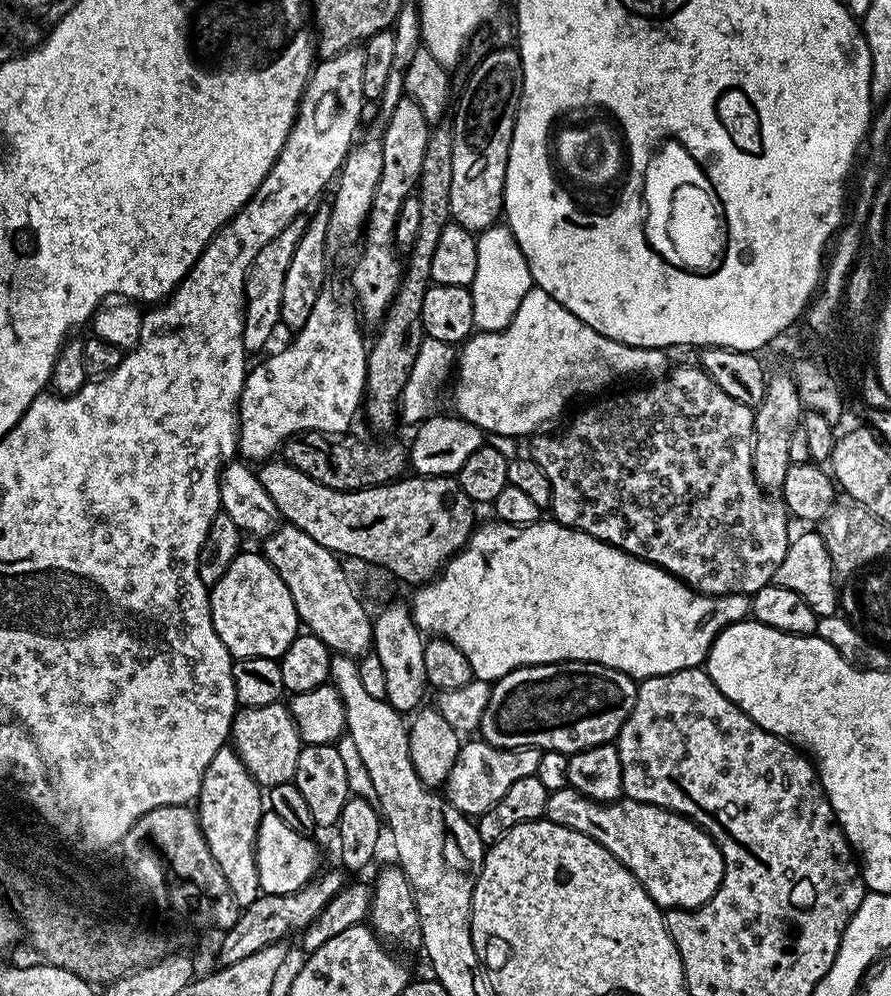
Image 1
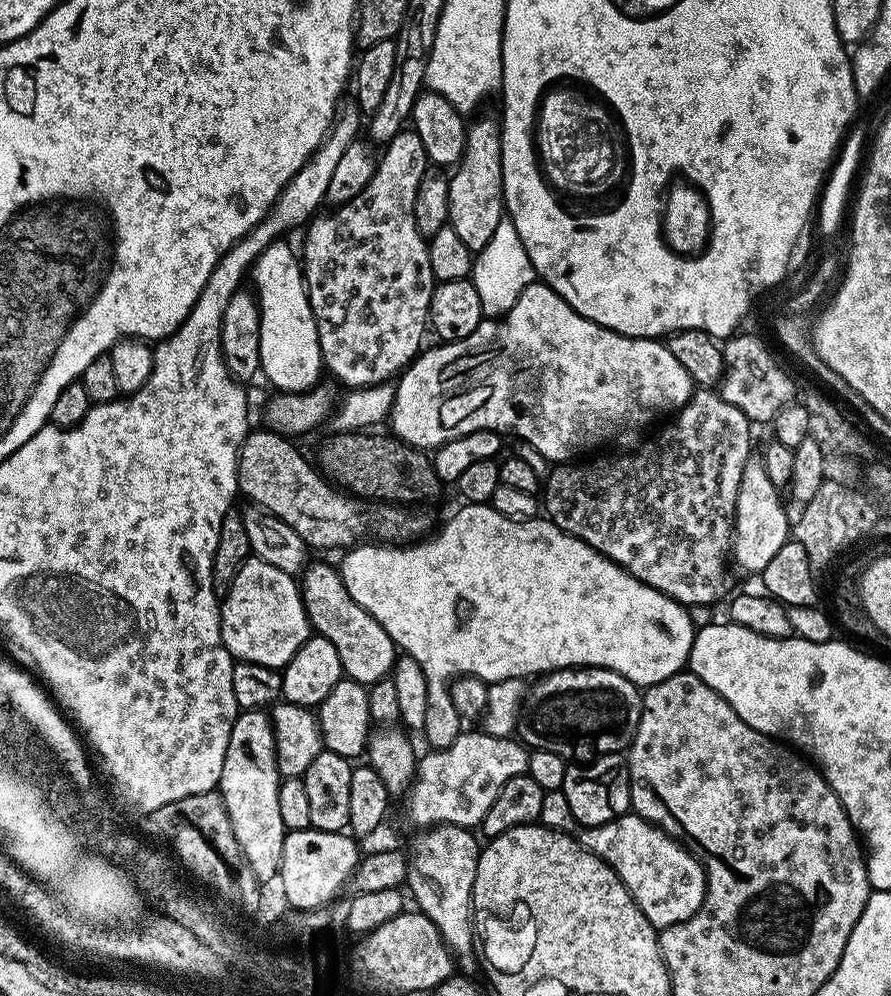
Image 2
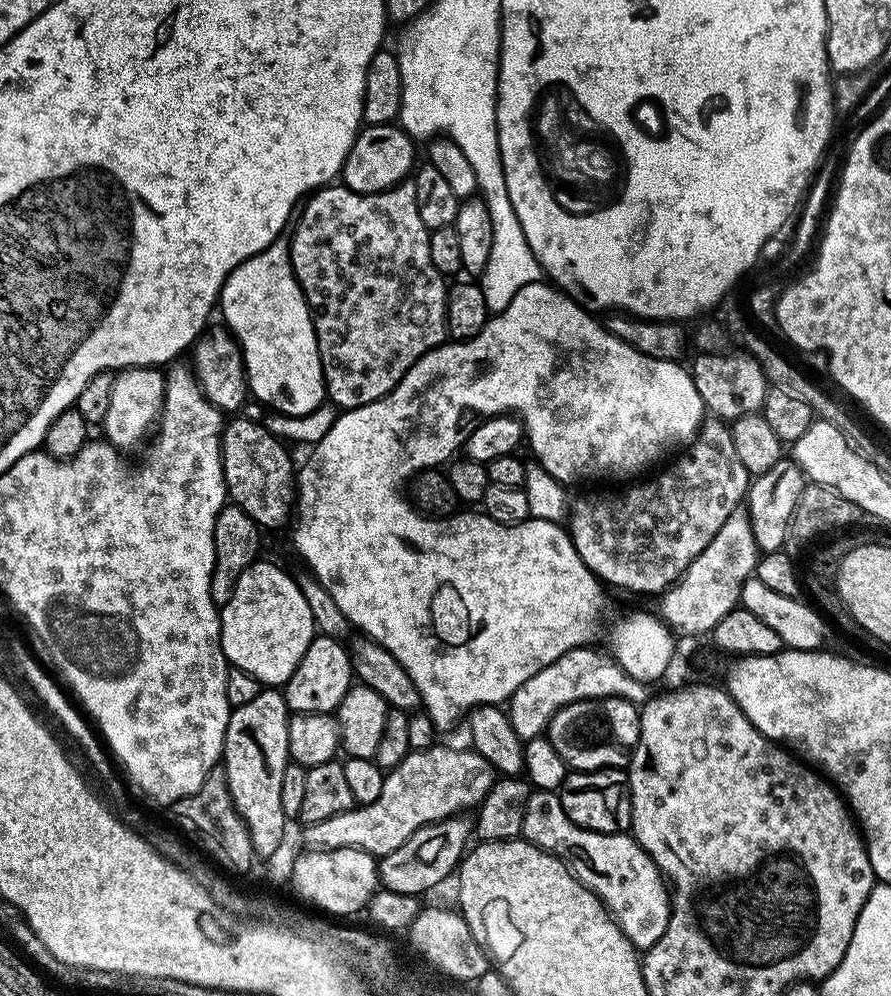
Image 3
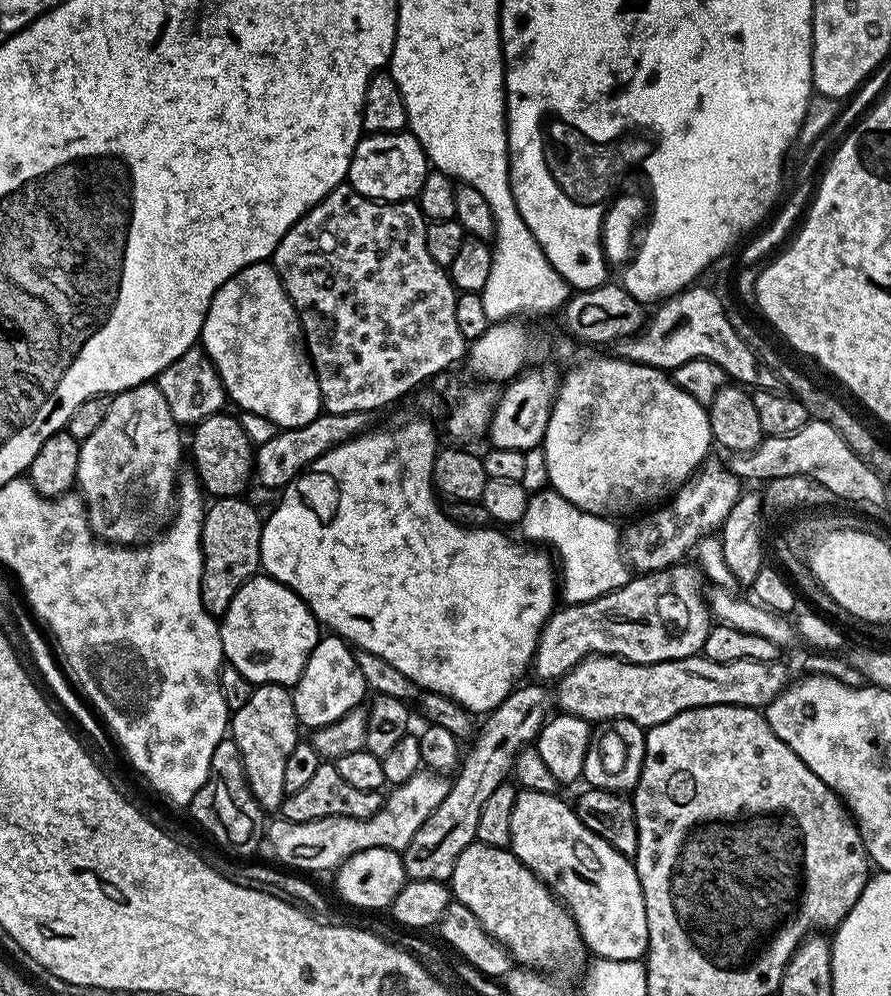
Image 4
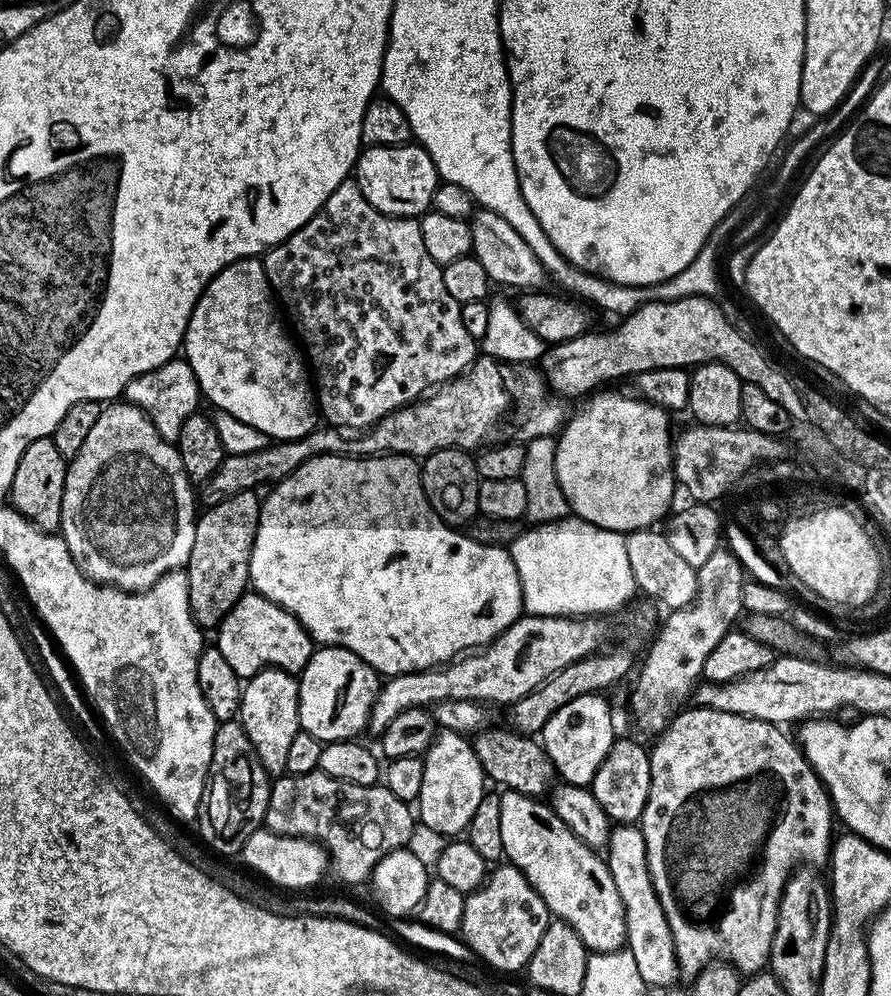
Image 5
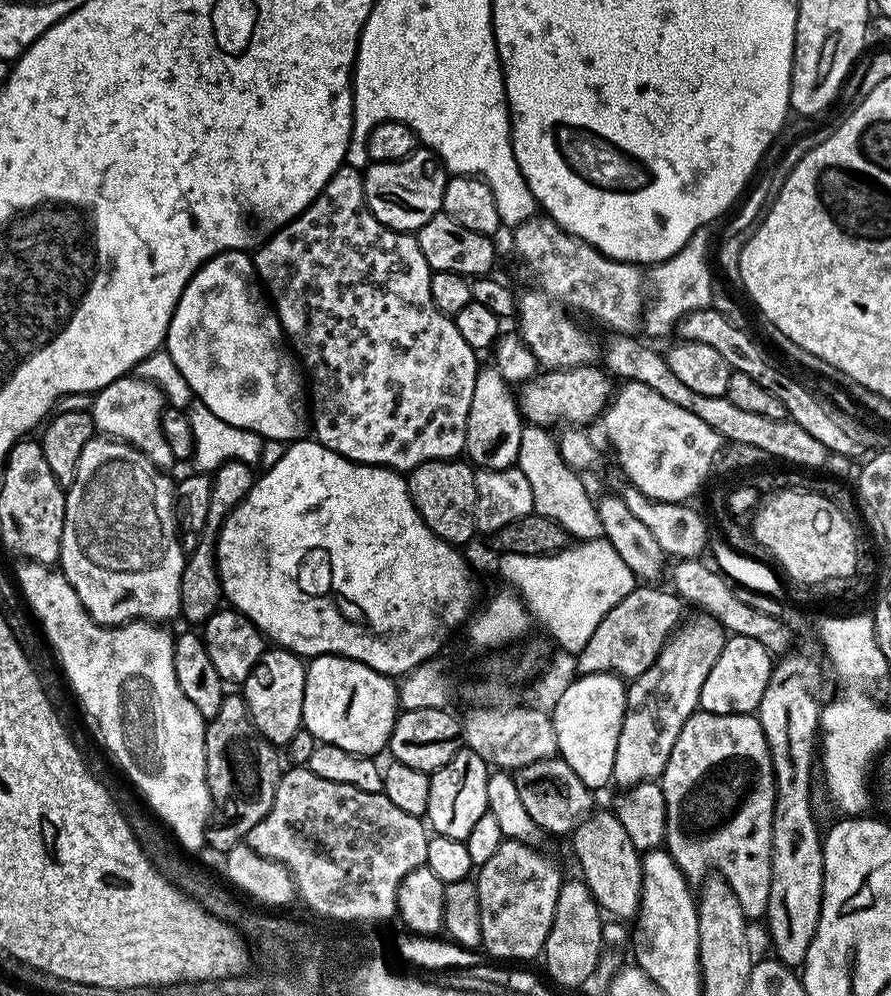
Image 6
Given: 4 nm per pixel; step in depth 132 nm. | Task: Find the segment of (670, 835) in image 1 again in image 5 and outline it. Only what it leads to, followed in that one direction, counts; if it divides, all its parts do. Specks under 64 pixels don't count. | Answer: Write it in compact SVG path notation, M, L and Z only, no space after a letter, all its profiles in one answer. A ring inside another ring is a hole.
M507 790L501 791L499 798L502 806L502 846L507 863L515 866L527 878L530 886L538 890L553 917L566 921L576 931L589 953L623 949L628 938L628 927L622 898L608 869L607 859L597 849L582 843L562 822L562 818L558 818L551 803L535 796Z

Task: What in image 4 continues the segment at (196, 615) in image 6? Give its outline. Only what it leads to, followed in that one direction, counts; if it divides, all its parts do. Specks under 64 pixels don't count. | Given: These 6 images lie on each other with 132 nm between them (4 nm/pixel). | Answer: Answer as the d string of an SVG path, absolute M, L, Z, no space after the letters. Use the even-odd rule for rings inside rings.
M222 496L207 505L200 535L202 562L202 606L211 616L223 617L224 611L234 602L234 594L261 571L260 543L262 542L262 516L252 504L240 496Z

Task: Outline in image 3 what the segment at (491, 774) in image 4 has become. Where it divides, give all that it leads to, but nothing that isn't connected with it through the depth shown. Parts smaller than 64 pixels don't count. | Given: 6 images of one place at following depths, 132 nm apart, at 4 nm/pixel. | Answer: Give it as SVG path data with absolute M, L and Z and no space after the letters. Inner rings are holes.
M457 814L449 816L447 820L422 826L414 834L410 834L410 838L406 838L406 842L398 846L398 850L390 850L390 854L379 857L379 887L394 890L394 894L423 897L424 892L438 887L451 872L453 875L459 869L469 847L470 824L469 821L467 824L464 818L463 815Z

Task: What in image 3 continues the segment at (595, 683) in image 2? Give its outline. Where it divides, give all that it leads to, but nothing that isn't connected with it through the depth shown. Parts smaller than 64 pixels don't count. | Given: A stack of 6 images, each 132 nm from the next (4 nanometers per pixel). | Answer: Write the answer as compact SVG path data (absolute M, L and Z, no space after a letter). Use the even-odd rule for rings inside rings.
M617 696L574 702L558 710L546 729L546 738L558 750L565 765L577 772L597 772L603 768L627 769L639 737L640 708Z

